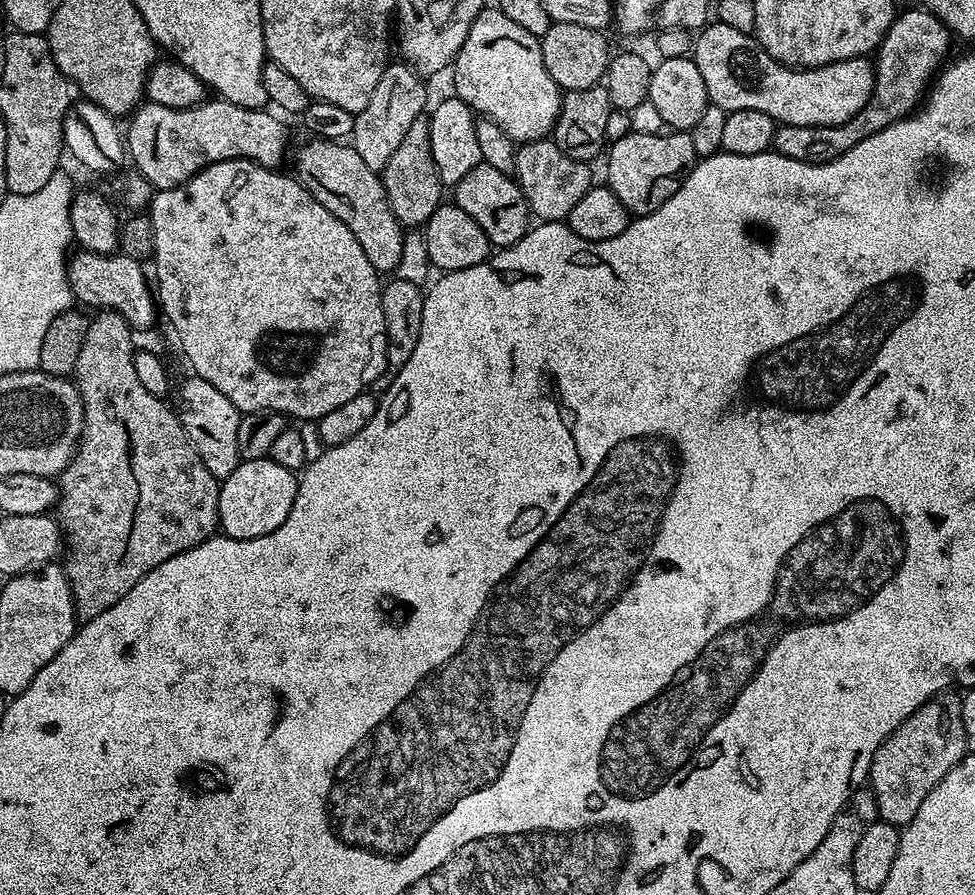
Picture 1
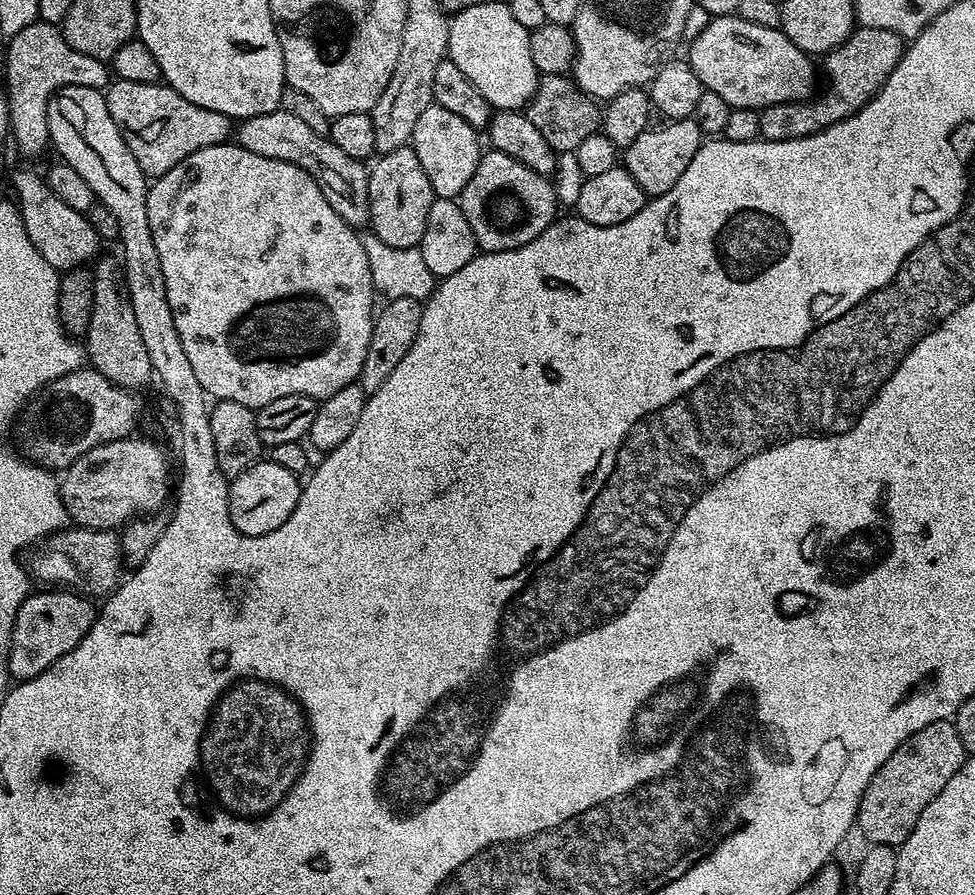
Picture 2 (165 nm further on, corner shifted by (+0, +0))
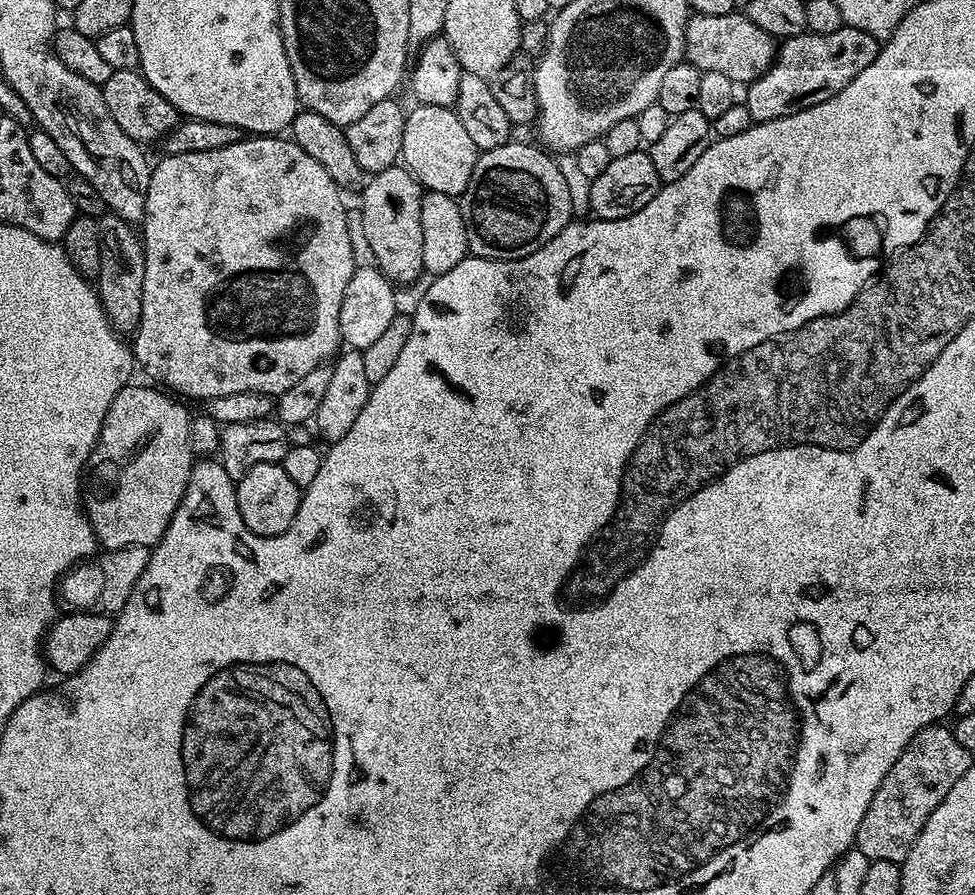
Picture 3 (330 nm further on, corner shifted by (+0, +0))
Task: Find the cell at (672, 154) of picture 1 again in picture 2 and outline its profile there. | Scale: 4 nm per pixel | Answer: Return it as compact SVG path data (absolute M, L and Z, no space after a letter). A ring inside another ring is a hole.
M695 119L674 120L665 125L665 128L652 126L648 131L638 134L638 138L634 138L622 156L623 167L628 169L632 181L648 198L666 194L666 190L670 190L670 186L682 178L682 170L690 166L690 158L694 158L702 143L702 133Z

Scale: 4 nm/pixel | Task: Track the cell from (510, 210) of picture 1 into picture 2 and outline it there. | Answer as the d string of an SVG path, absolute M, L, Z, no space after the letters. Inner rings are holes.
M495 150L481 155L478 170L474 170L474 178L466 182L458 203L462 214L466 214L466 222L470 222L470 230L474 230L480 252L505 252L526 246L526 242L534 242L558 216L553 181L530 170L530 166L522 166L522 162L510 158L510 154Z

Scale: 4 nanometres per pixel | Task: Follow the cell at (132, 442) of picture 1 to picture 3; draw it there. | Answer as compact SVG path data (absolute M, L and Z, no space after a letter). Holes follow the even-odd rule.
M105 214L99 217L102 262L100 273L94 278L94 287L100 305L117 333L135 333L142 318L142 278L144 277L144 241L133 225L120 216Z

